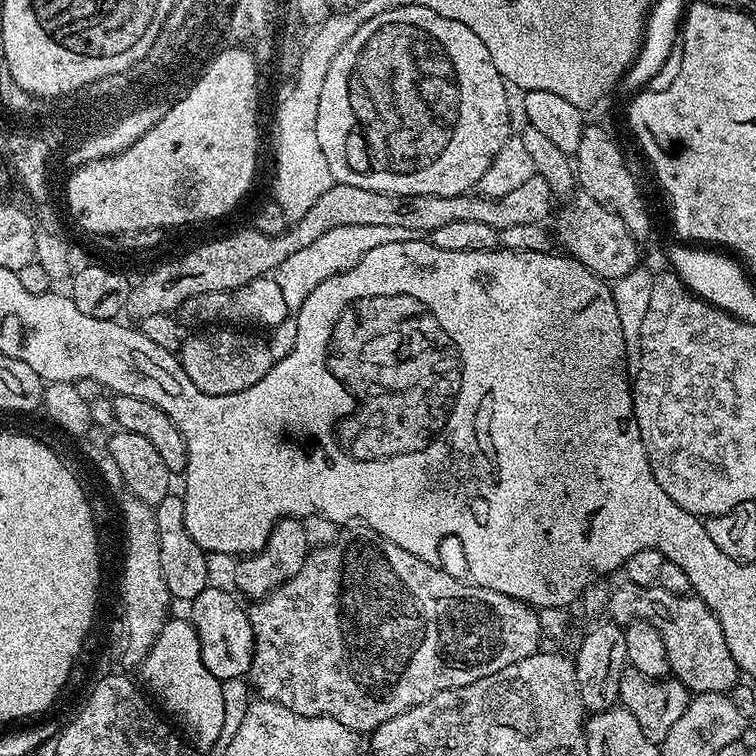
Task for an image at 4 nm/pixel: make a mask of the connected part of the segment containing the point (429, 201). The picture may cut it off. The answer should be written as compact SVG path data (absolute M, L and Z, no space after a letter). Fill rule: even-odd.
M531 176L522 186L518 186L505 196L482 196L465 194L463 196L434 196L432 194L414 194L413 196L395 196L389 192L378 190L362 190L362 186L346 186L332 183L330 190L322 194L319 204L315 204L308 219L291 235L280 240L267 240L264 236L245 233L230 240L210 238L205 244L189 250L185 256L177 260L168 258L164 265L157 265L153 276L132 285L130 298L126 298L124 312L132 315L133 321L139 322L154 314L175 313L186 302L186 298L194 298L198 294L206 294L214 290L234 290L238 286L246 286L246 282L256 280L260 276L275 273L277 268L290 258L289 252L304 247L316 236L325 239L335 228L361 228L362 226L402 226L405 230L414 230L417 234L430 234L438 230L438 226L446 226L449 222L486 222L486 226L494 229L508 226L545 223L554 212L554 197L550 190L550 182L541 176Z

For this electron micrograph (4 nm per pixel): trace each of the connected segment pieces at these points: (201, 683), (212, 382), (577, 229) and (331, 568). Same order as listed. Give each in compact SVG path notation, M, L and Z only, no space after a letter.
M172 618L162 626L150 654L146 654L144 661L138 665L139 672L144 679L143 687L150 693L151 699L177 725L180 723L184 727L183 735L192 747L207 750L216 743L221 743L224 736L221 680L214 678L214 674L210 674L210 670L206 670L206 664L202 662L198 634L192 626L191 619Z
M208 330L197 331L200 332L197 336L189 335L178 353L180 365L186 370L190 382L194 382L194 386L198 386L200 392L205 392L211 396L229 396L238 390L246 390L250 386L262 382L262 378L266 378L266 374L272 368L274 361L272 352L263 339L260 341L256 336L247 336L244 333L247 331L244 330L228 330L232 332L204 331Z
M577 191L571 199L561 204L564 205L561 208L559 205L554 216L554 221L556 220L554 240L557 245L560 243L564 247L561 249L572 259L582 262L582 266L586 266L594 274L609 282L618 280L623 275L630 274L635 268L641 267L641 245L626 230L625 224L620 224L613 214L605 212L589 194Z
M359 522L345 527L331 542L324 542L321 548L313 547L294 578L275 588L270 595L255 601L252 608L247 609L248 621L252 627L252 665L247 674L251 691L261 700L278 702L286 706L286 710L294 710L294 714L329 716L342 722L342 726L351 732L371 734L378 726L382 726L382 722L434 698L434 694L442 694L442 690L470 686L470 682L478 682L478 678L486 678L486 674L494 674L514 662L522 662L522 658L530 658L538 651L542 637L537 609L489 588L485 592L476 592L476 600L472 600L468 582L455 580L450 573L443 572L436 566L433 561L410 554L410 550L402 550L402 546L394 546L390 538L382 538L382 534Z

